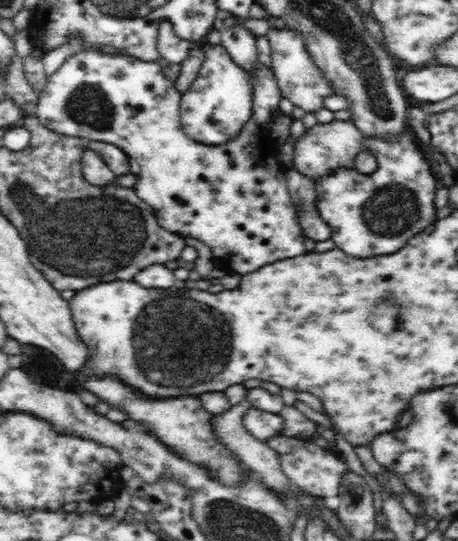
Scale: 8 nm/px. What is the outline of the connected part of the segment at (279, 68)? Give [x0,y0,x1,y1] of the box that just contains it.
[266,25,336,112]

